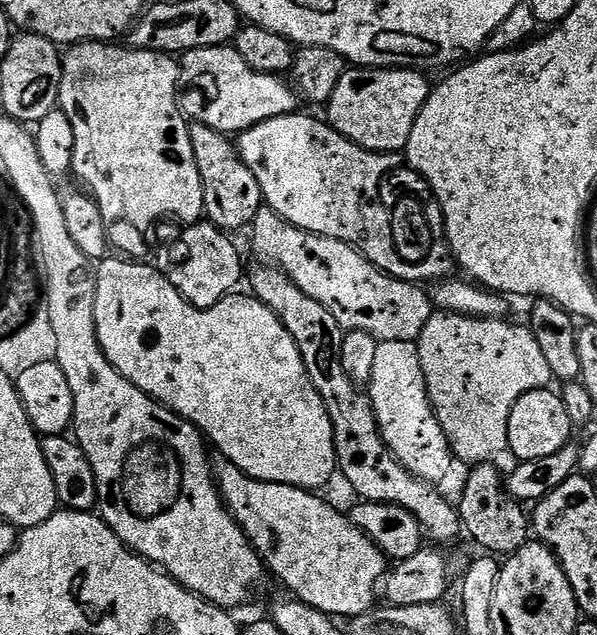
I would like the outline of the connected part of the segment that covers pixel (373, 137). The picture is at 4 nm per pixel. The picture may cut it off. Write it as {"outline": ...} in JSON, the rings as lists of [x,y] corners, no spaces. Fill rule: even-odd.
{"outline":[[[345,68],[342,79],[338,79],[338,87],[334,87],[334,95],[330,95],[328,100],[326,120],[334,131],[372,153],[399,154],[407,150],[410,131],[414,131],[414,123],[422,107],[428,102],[430,84],[424,77],[427,76],[419,69]]]}

